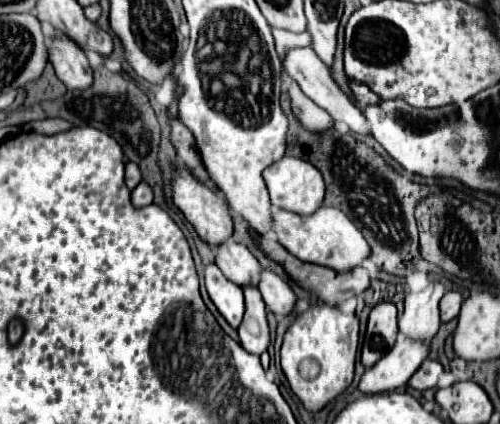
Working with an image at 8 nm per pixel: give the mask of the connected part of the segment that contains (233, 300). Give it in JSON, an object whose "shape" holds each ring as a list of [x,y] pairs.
{"shape":[[[216,264],[206,266],[206,290],[210,294],[210,300],[218,308],[218,312],[226,318],[226,322],[232,328],[238,328],[244,316],[244,294],[242,288],[232,284]]]}

